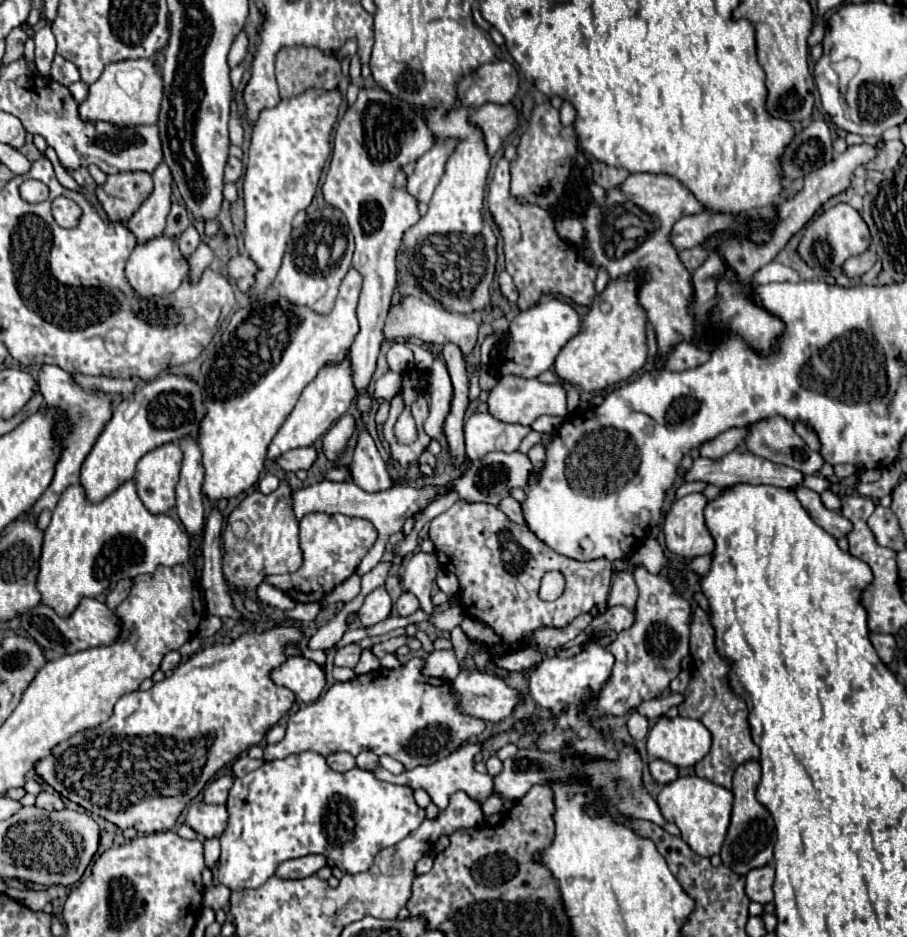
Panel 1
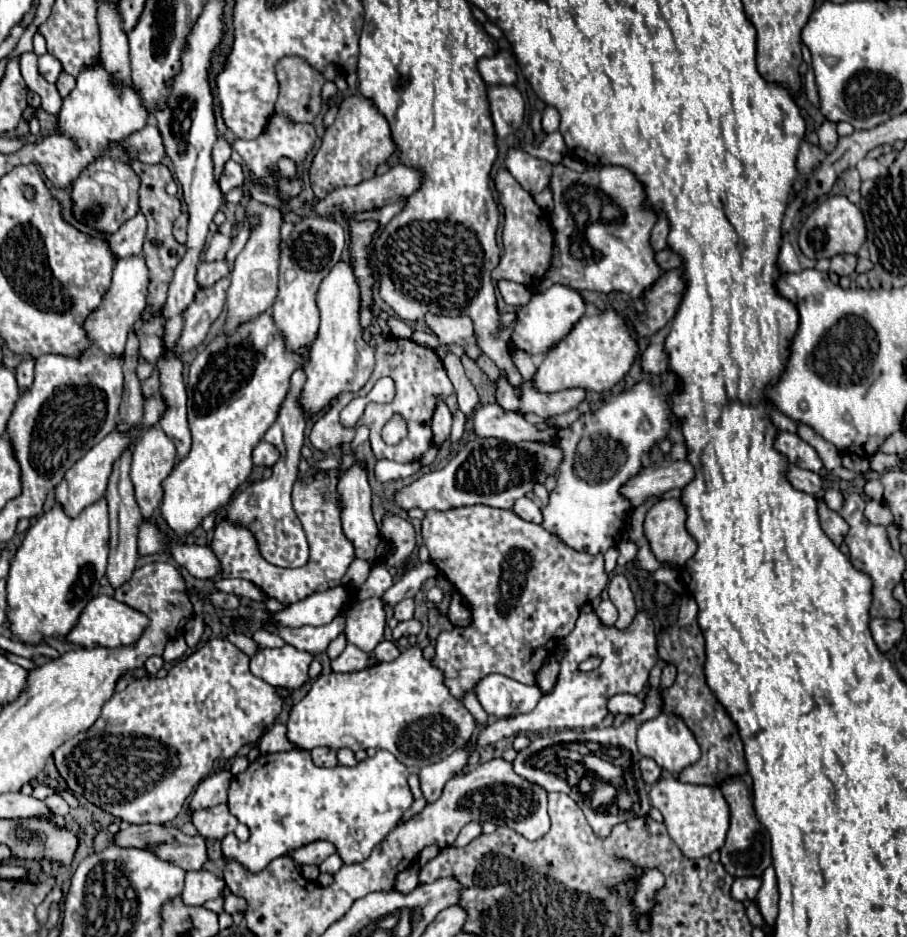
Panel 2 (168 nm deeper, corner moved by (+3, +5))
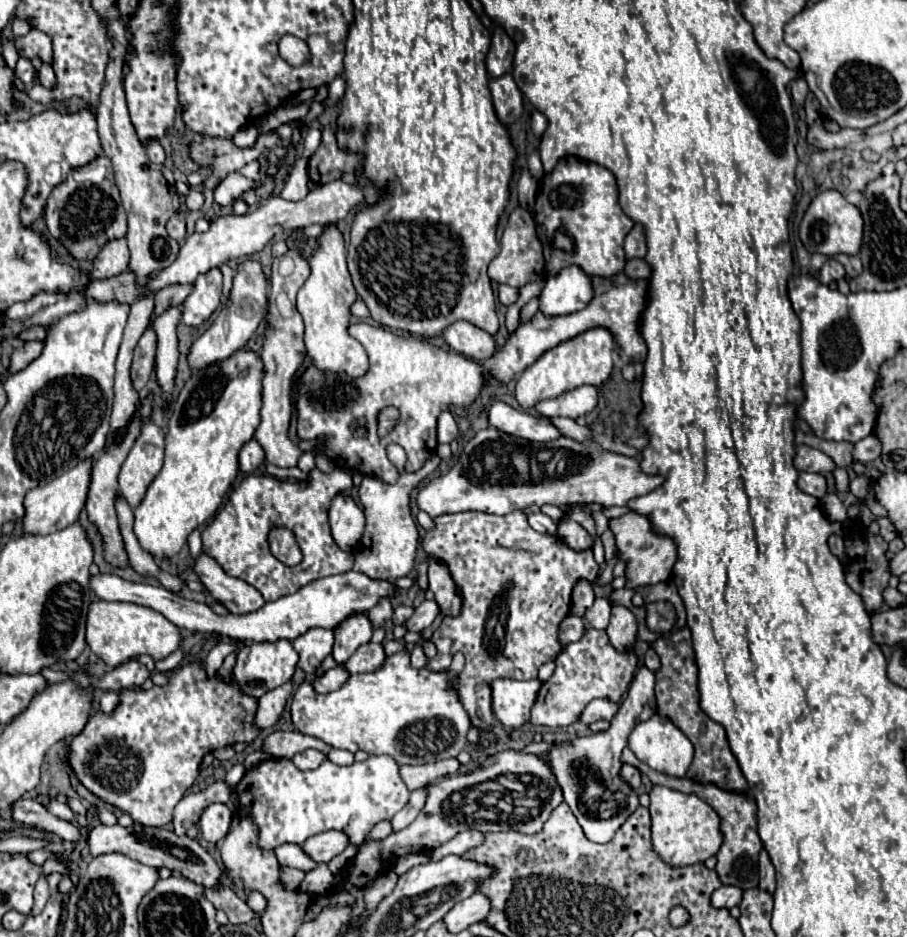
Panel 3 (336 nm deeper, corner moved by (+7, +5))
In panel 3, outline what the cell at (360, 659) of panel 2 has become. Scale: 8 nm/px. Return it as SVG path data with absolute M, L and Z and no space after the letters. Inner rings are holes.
M370 641L370 643L358 647L356 653L342 667L348 673L368 673L368 671L374 671L374 669L382 667L384 659L386 659L386 655L384 655L382 645Z

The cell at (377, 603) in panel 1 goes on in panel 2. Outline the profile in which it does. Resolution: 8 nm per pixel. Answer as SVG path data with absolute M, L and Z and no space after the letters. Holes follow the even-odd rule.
M372 597L358 603L346 615L346 641L362 651L372 651L384 639L384 619L386 613L380 599Z

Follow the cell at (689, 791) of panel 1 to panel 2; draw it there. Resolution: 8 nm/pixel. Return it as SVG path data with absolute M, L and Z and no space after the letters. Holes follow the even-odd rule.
M660 779L650 791L652 807L656 807L668 829L670 839L678 845L684 857L698 859L718 851L724 845L726 831L730 827L730 811L724 795L718 787L680 783L678 779Z

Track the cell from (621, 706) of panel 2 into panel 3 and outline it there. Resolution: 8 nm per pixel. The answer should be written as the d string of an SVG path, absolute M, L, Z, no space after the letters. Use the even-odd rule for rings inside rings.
M594 699L594 701L584 709L580 721L584 721L584 723L594 723L594 721L598 721L598 719L610 721L610 719L618 713L618 707L620 707L620 705L614 703L614 701L610 701L610 699Z

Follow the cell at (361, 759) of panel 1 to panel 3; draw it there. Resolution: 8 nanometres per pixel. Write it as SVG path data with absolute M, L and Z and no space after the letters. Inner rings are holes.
M332 749L328 753L328 759L338 765L352 765L354 763L354 755L350 751L342 751L342 749Z

